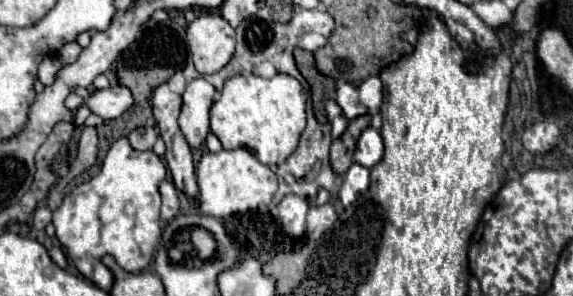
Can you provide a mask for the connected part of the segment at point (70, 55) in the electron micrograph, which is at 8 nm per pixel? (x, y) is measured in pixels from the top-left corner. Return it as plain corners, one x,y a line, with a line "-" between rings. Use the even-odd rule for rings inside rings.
72,41
72,43
64,43
60,49
58,49
58,53
56,53
56,59
60,61
60,63
70,63
70,61
76,61
76,57
78,57
78,53
80,53
82,49
78,47
78,43
76,41

